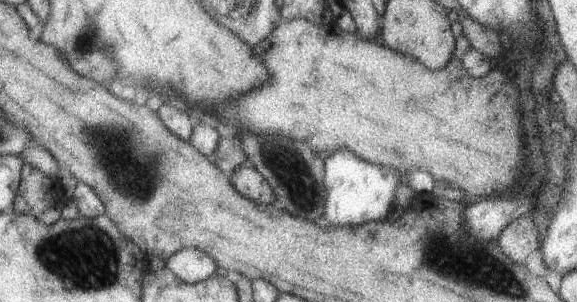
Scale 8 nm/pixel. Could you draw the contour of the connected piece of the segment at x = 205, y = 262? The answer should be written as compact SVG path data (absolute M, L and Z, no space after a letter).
M181 249L169 255L165 266L179 279L196 283L214 274L216 263L197 249Z

